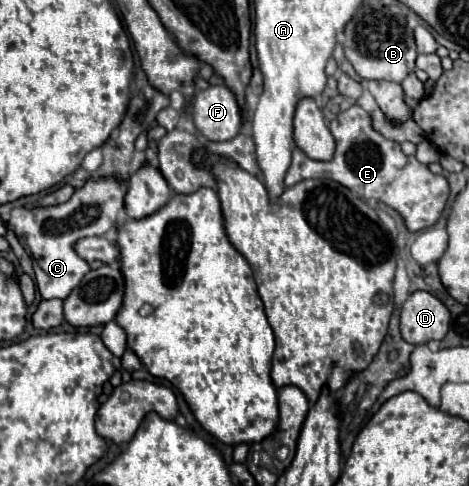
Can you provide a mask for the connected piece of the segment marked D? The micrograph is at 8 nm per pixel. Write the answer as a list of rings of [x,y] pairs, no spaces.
[[[414,291],[400,313],[400,333],[412,345],[442,339],[448,333],[450,311],[428,291]]]

